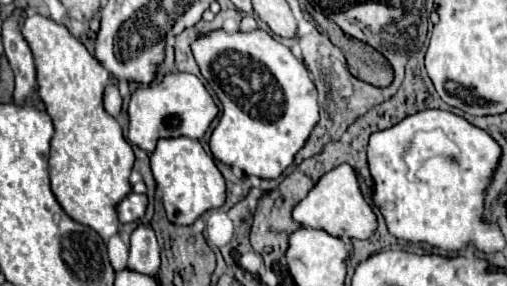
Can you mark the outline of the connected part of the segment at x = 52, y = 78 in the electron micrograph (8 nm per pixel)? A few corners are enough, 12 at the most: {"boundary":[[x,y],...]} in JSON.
{"boundary":[[47,16],[21,34],[55,126],[51,190],[101,238],[119,230],[131,144],[109,72]]}

